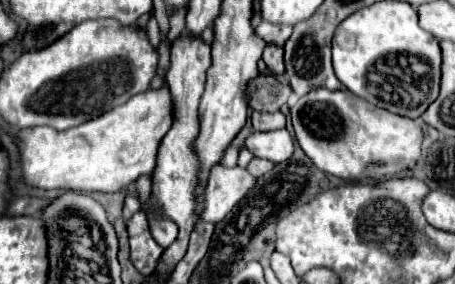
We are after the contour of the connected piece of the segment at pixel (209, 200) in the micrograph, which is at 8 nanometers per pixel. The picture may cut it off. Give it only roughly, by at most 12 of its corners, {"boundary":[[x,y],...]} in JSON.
{"boundary":[[214,166],[202,220],[220,222],[256,186],[246,168]]}

